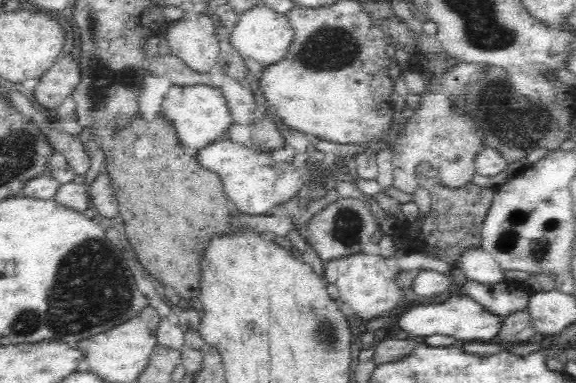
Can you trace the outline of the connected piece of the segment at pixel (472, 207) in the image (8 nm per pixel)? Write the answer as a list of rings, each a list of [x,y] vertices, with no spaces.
[[[423,164],[417,166],[416,180],[420,186],[427,188],[431,194],[429,210],[423,216],[417,215],[414,218],[415,222],[419,222],[419,228],[421,228],[419,234],[422,234],[423,237],[411,238],[409,240],[411,245],[408,245],[407,238],[403,238],[403,220],[399,218],[393,224],[391,236],[401,240],[401,244],[405,246],[404,250],[408,250],[409,246],[413,246],[425,256],[432,256],[444,260],[450,265],[457,266],[459,260],[465,254],[465,250],[482,248],[481,230],[493,204],[495,189],[477,187],[472,183],[464,187],[451,188],[445,186],[437,175],[434,169],[431,170],[431,167]]]

